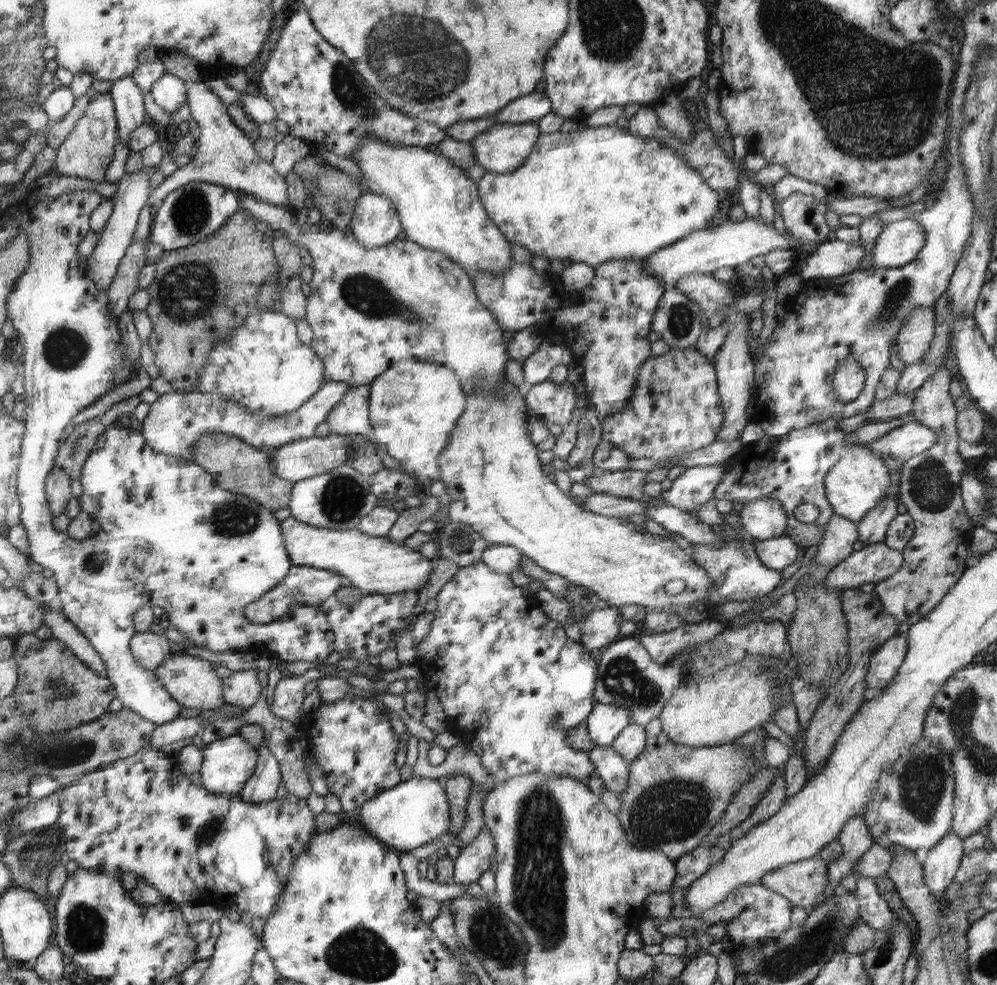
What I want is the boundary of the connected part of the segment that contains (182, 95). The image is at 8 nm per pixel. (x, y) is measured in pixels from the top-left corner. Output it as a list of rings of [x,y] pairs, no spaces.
[[[168,72],[154,82],[150,93],[156,104],[162,106],[166,112],[176,112],[186,102],[186,84],[180,77]]]

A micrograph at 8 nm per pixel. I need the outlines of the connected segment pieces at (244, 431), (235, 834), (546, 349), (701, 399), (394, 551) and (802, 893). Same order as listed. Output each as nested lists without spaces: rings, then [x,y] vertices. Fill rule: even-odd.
[[[324,382],[320,391],[316,392],[304,406],[293,411],[288,416],[276,416],[268,418],[262,414],[252,414],[248,408],[224,400],[218,392],[202,394],[202,392],[171,391],[159,395],[149,408],[149,413],[142,421],[141,432],[147,438],[147,444],[151,445],[157,453],[179,458],[182,461],[192,462],[194,443],[200,441],[206,433],[224,433],[230,436],[240,437],[240,440],[260,449],[278,448],[294,442],[295,440],[312,438],[316,432],[316,426],[328,419],[328,414],[340,398],[350,391],[350,383]]]
[[[144,749],[136,755],[123,758],[114,763],[107,764],[95,772],[84,775],[75,783],[61,789],[62,804],[60,805],[60,815],[58,815],[57,826],[62,830],[65,840],[66,856],[65,860],[74,860],[80,868],[99,872],[108,873],[120,878],[124,872],[133,872],[138,880],[154,885],[160,891],[163,898],[177,903],[202,904],[214,901],[218,896],[228,896],[239,909],[239,912],[246,912],[253,918],[260,918],[266,922],[272,916],[272,910],[276,908],[280,894],[284,892],[288,883],[288,876],[291,875],[292,864],[295,863],[296,856],[300,856],[306,848],[314,834],[314,814],[308,810],[306,799],[287,794],[283,800],[270,800],[266,803],[254,803],[245,801],[238,795],[218,795],[210,793],[203,786],[196,786],[186,778],[180,778],[180,770],[174,768],[174,762],[166,758],[162,751],[152,751]]]
[[[545,338],[521,366],[524,369],[525,386],[540,384],[552,375],[558,364],[568,365],[574,362],[574,353],[565,345],[555,345]]]
[[[690,347],[688,349],[672,348],[666,353],[661,353],[660,355],[653,356],[649,360],[646,360],[642,366],[640,366],[638,376],[636,376],[636,388],[632,391],[632,398],[630,401],[618,411],[618,413],[612,413],[601,422],[602,440],[610,442],[626,453],[628,458],[638,460],[638,458],[650,458],[654,460],[665,459],[668,457],[677,457],[683,455],[684,453],[689,453],[692,451],[698,451],[701,448],[708,447],[716,440],[716,435],[720,434],[720,427],[724,426],[724,406],[720,400],[719,392],[716,392],[716,376],[715,366],[712,362],[708,361],[706,356],[700,352],[695,347]]]
[[[288,517],[282,522],[284,544],[287,547],[287,554],[291,557],[294,565],[310,566],[336,572],[340,576],[346,576],[356,588],[363,593],[373,595],[398,594],[398,592],[419,592],[431,580],[435,559],[427,559],[420,553],[419,549],[406,547],[404,543],[392,543],[386,536],[368,536],[360,531],[359,527],[353,529],[331,529],[318,528],[316,525],[309,525],[303,521],[296,520],[296,517]]]
[[[818,857],[813,860],[786,863],[764,875],[760,884],[787,897],[796,906],[812,912],[825,900],[828,884],[828,862]]]

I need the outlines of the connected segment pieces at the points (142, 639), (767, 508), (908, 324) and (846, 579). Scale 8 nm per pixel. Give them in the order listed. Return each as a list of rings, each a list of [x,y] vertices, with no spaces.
[[[151,631],[136,632],[131,638],[131,651],[140,665],[152,672],[172,655],[170,640],[166,635]]]
[[[762,498],[757,502],[743,504],[740,510],[740,522],[748,535],[756,540],[768,540],[784,535],[786,530],[786,512],[778,499]]]
[[[933,307],[916,308],[904,319],[900,334],[896,335],[896,346],[900,360],[910,365],[924,359],[935,337],[936,313]]]
[[[884,543],[863,545],[863,549],[852,551],[840,561],[822,580],[826,589],[856,589],[865,582],[879,584],[895,574],[903,566],[903,552]]]

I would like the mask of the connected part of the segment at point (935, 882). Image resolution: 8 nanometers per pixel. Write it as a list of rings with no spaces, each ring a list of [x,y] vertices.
[[[948,832],[940,843],[928,852],[923,863],[924,880],[938,904],[946,904],[946,886],[955,882],[960,862],[965,856],[963,840],[955,832]]]

